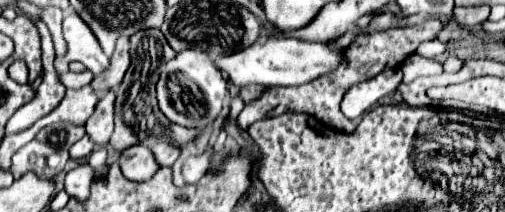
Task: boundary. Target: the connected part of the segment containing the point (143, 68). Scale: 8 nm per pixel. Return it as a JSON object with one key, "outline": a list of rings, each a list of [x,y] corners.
{"outline":[[[144,28],[130,36],[130,54],[132,54],[132,66],[128,68],[124,82],[116,92],[116,130],[110,138],[110,146],[118,152],[126,150],[128,146],[134,146],[140,134],[146,136],[154,134],[156,138],[162,138],[168,136],[170,132],[174,134],[176,128],[176,124],[172,124],[156,104],[156,80],[160,76],[160,64],[166,62],[168,58],[174,58],[174,50],[170,48],[170,44],[166,42],[164,34],[158,28]]]}

